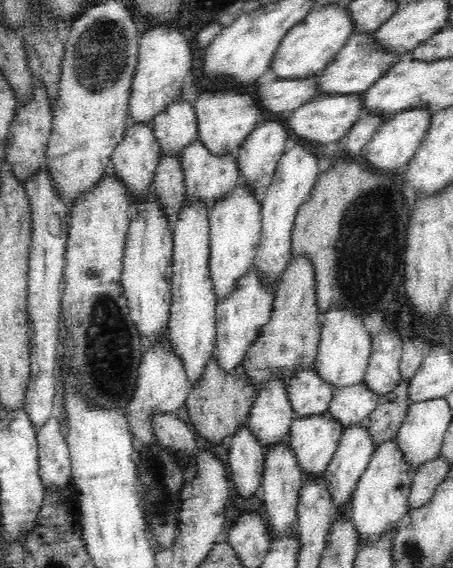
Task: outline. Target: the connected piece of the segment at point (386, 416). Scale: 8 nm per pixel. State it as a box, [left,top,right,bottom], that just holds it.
[366,376,410,447]

